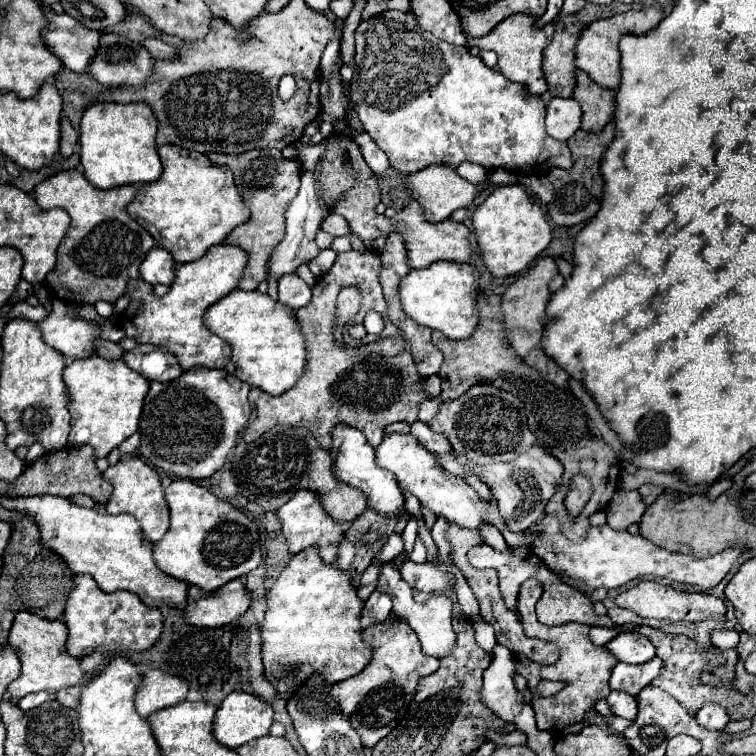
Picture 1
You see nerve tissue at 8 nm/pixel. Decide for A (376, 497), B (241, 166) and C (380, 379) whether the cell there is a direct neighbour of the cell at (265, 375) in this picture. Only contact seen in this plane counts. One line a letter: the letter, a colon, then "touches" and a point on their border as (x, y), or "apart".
A: apart
B: touches (247, 289)
C: touches (307, 355)

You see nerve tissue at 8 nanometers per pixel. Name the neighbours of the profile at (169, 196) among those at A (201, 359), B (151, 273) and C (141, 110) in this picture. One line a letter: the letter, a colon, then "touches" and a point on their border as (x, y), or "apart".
A: touches (202, 255)
B: touches (167, 251)
C: touches (161, 172)

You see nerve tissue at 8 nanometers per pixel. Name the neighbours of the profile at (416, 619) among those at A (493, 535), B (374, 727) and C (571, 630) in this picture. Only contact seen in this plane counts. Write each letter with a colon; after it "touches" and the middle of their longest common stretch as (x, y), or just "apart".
A: apart
B: touches (417, 637)
C: apart

